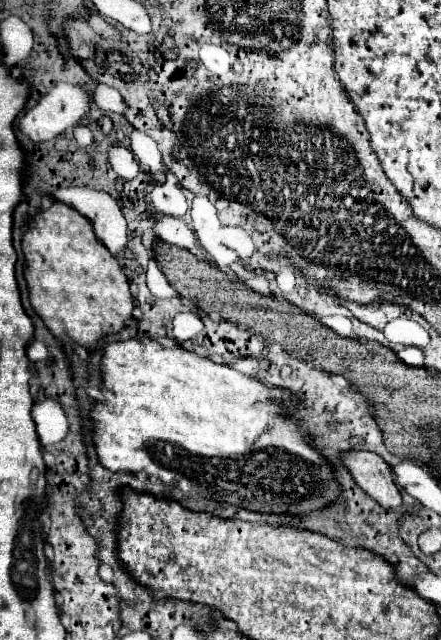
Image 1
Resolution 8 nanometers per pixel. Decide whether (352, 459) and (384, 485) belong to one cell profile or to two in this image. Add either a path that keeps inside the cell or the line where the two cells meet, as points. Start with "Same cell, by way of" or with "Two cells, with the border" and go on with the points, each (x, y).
Same cell, by way of (369, 472)

